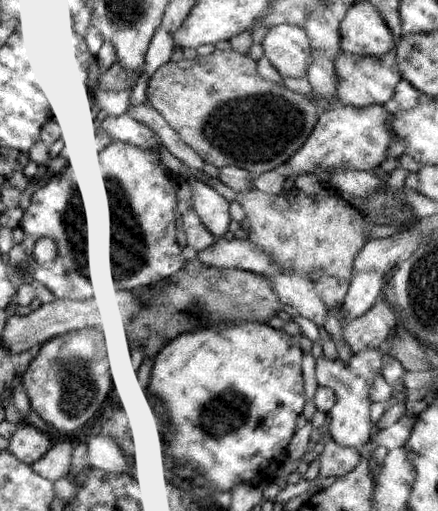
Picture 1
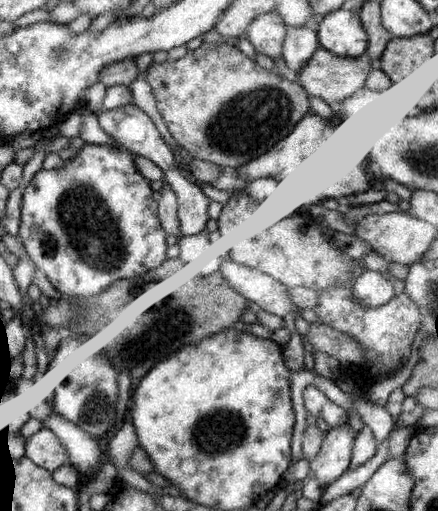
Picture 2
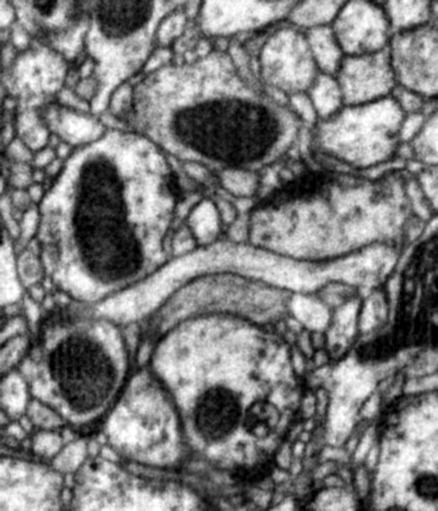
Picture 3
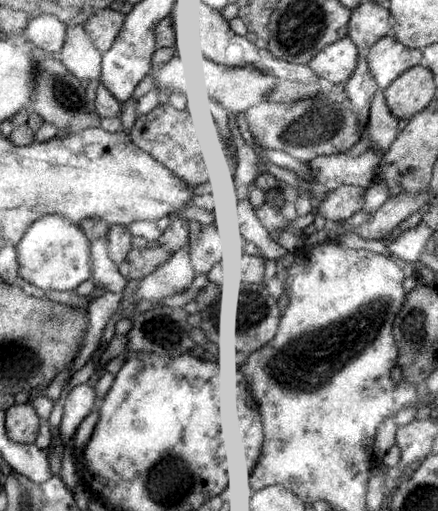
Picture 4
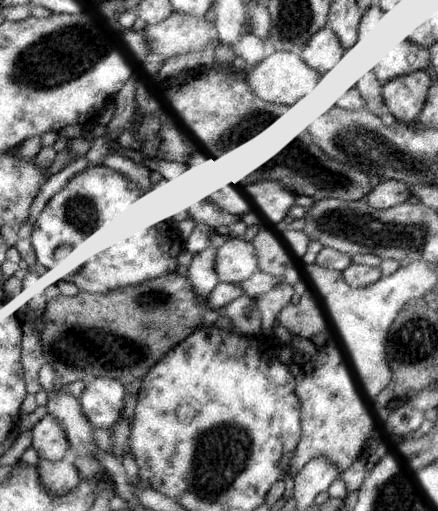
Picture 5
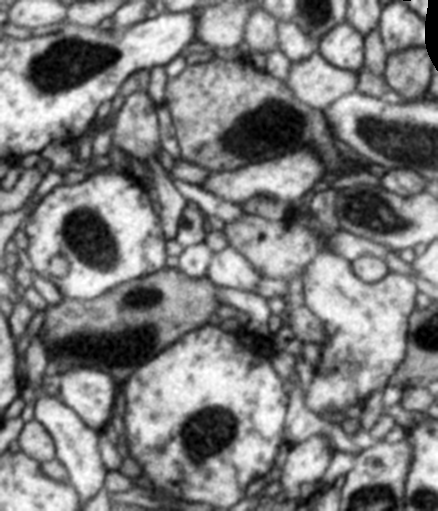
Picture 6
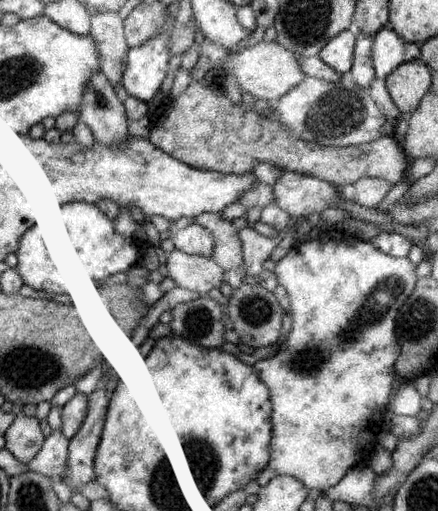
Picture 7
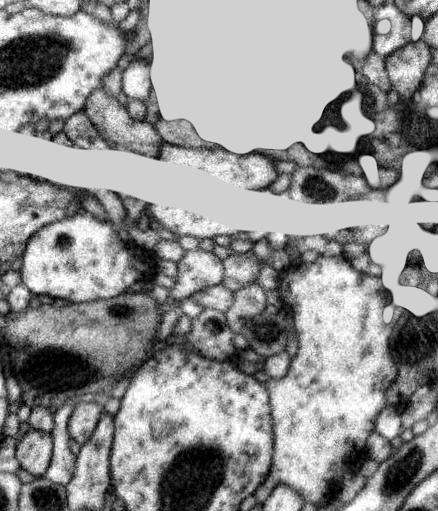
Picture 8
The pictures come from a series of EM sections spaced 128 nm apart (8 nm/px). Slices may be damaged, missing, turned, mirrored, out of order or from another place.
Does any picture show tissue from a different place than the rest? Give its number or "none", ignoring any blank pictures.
none

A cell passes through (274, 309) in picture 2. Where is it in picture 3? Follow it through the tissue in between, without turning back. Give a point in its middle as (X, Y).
(311, 311)

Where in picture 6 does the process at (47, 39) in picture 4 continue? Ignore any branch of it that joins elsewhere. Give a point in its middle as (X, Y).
(34, 12)

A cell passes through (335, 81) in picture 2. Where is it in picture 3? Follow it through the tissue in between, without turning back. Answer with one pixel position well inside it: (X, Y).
(368, 78)

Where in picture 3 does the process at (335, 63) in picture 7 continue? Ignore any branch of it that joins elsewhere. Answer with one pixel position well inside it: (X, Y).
(361, 28)

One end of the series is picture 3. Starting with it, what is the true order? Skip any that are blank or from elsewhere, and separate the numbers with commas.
3, 1, 2, 6, 5, 8, 7, 4

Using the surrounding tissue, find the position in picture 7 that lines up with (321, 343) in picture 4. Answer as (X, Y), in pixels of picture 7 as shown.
(317, 341)

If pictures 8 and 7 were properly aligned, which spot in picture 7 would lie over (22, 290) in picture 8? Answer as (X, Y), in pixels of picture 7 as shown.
(14, 285)

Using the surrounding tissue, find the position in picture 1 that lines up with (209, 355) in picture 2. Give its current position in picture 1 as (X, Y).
(217, 347)

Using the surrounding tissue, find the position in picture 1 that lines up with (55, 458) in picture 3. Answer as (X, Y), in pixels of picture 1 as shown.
(41, 461)

